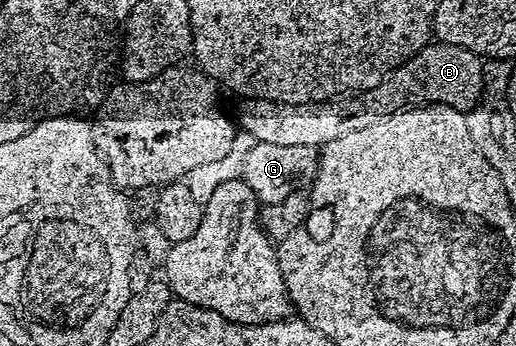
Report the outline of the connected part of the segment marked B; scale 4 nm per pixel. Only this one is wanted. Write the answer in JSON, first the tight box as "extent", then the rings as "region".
{"extent":[362,41,485,113],"region":[[[438,41],[425,46],[419,52],[402,63],[396,71],[384,79],[381,85],[377,85],[372,91],[362,92],[363,103],[375,113],[390,113],[392,111],[406,111],[413,107],[424,105],[438,105],[440,107],[456,107],[461,112],[472,110],[484,98],[485,95],[485,63],[480,56],[475,55],[469,49],[454,47],[448,43]]]}

